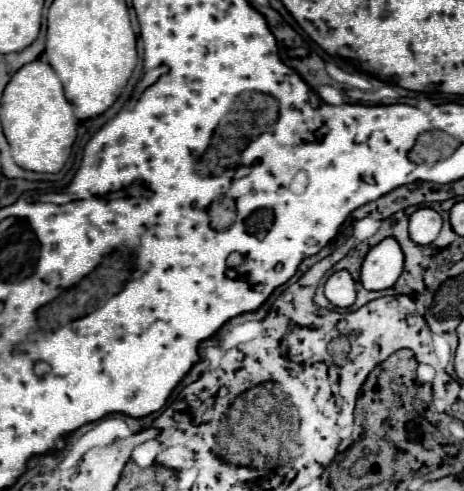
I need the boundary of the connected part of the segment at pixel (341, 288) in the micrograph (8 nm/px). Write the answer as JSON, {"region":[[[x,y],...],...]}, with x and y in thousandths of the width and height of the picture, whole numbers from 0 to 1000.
{"region":[[[728,550],[720,554],[703,578],[698,578],[698,599],[703,607],[728,623],[728,627],[750,627],[763,619],[767,611],[767,587],[763,587],[763,570],[746,550]]]}

